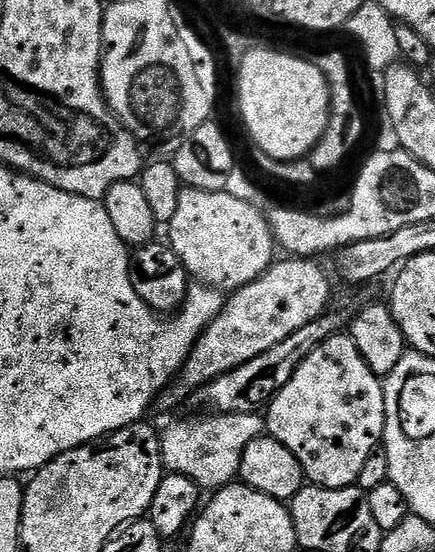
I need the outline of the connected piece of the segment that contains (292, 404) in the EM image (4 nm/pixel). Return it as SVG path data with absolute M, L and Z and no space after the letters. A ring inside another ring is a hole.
M344 332L333 334L332 337L326 339L318 348L314 348L314 352L310 352L310 356L306 356L306 360L302 360L302 364L298 364L294 376L290 376L290 384L286 384L286 388L282 388L276 393L266 407L267 433L271 437L278 439L282 444L286 444L286 448L290 448L290 452L294 452L294 456L298 456L298 464L302 464L304 477L311 485L330 488L331 490L356 485L358 476L362 472L362 464L366 464L366 459L370 456L370 452L374 452L381 445L385 424L386 400L384 399L384 383L377 374L370 372L366 360L362 360L362 352L358 352L352 337Z

